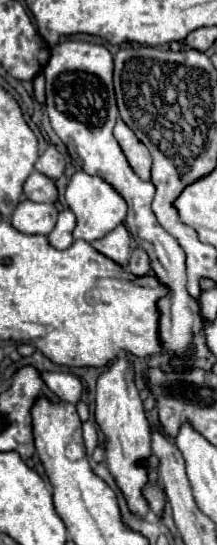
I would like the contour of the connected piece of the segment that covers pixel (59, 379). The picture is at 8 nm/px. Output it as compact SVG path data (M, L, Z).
M42 373L46 385L62 399L68 403L78 405L80 397L82 397L82 383L78 377L74 377L72 373Z

